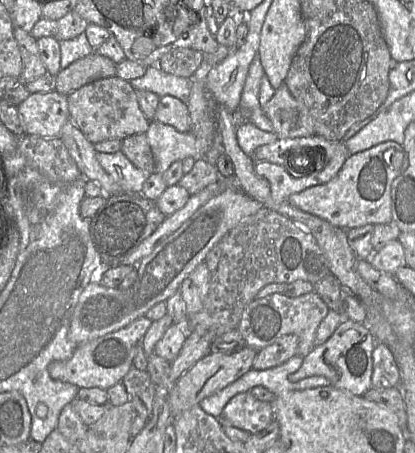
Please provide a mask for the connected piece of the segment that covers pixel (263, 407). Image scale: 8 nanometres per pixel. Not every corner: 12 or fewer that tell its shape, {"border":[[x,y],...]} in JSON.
{"border":[[247,391],[234,396],[218,419],[256,434],[274,415],[270,403]]}

